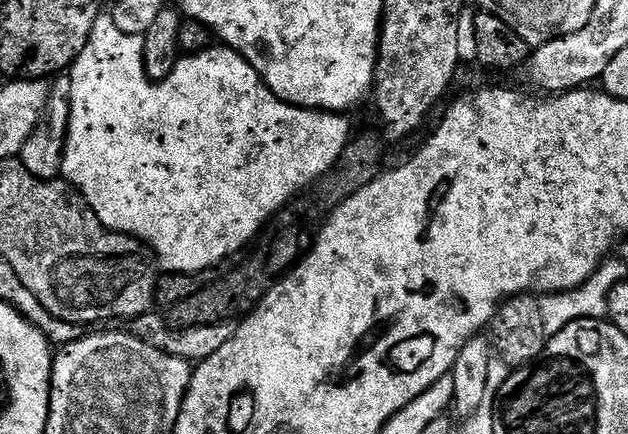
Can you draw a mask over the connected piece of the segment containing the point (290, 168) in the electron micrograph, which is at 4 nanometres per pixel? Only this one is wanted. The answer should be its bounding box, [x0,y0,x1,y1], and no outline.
[60,16,354,274]

